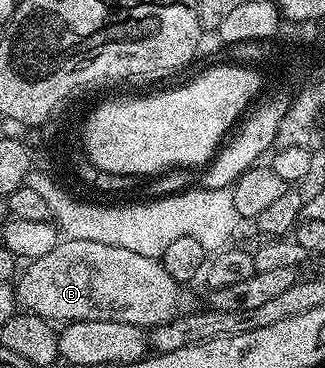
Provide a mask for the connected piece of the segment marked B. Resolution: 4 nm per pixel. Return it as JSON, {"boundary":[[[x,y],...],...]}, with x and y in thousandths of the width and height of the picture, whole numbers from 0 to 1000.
{"boundary":[[[194,649],[151,693],[126,693],[80,726],[52,753],[55,826],[160,878],[345,872],[474,889],[594,840],[572,783],[508,736],[498,707],[385,682],[385,671]]]}

